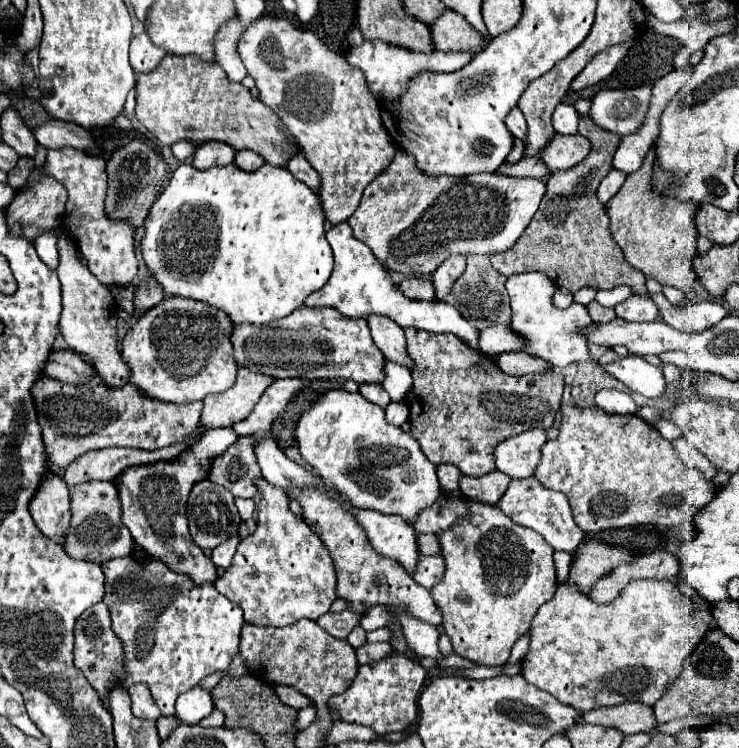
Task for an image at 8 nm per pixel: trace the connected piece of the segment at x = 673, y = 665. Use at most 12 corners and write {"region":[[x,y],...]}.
{"region":[[683,578],[603,606],[563,582],[523,678],[583,712],[653,706],[713,626]]}

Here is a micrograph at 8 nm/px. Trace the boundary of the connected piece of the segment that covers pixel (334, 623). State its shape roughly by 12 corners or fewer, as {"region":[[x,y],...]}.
{"region":[[345,610],[327,612],[317,624],[335,638],[347,634],[359,624],[361,616]]}

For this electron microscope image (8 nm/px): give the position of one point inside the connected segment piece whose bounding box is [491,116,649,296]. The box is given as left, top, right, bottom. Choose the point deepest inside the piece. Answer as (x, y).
(568, 239)

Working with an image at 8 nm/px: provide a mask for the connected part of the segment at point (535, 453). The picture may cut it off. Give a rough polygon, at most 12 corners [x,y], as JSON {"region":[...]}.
{"region":[[533,428],[493,448],[495,468],[529,478],[539,464],[545,430]]}

